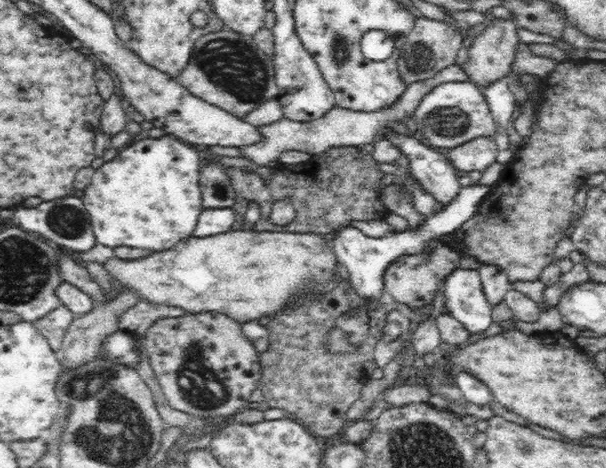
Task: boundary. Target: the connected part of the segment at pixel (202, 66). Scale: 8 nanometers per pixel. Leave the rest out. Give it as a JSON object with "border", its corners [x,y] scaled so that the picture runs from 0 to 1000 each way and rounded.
{"border":[[[371,60],[323,83],[314,135],[290,167],[323,209],[398,252],[432,220],[457,209],[459,184],[447,126],[419,94],[413,75]]]}

